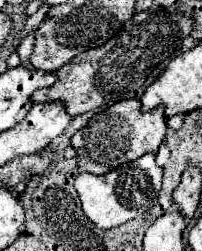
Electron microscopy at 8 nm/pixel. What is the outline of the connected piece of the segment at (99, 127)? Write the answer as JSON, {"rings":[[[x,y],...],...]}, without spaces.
{"rings":[[[124,99],[96,113],[86,127],[76,131],[72,135],[72,147],[76,149],[76,161],[80,171],[86,171],[92,175],[104,175],[116,169],[118,165],[136,161],[146,153],[156,153],[164,137],[166,137],[164,109],[156,107],[148,113],[142,113],[138,99]]]}

